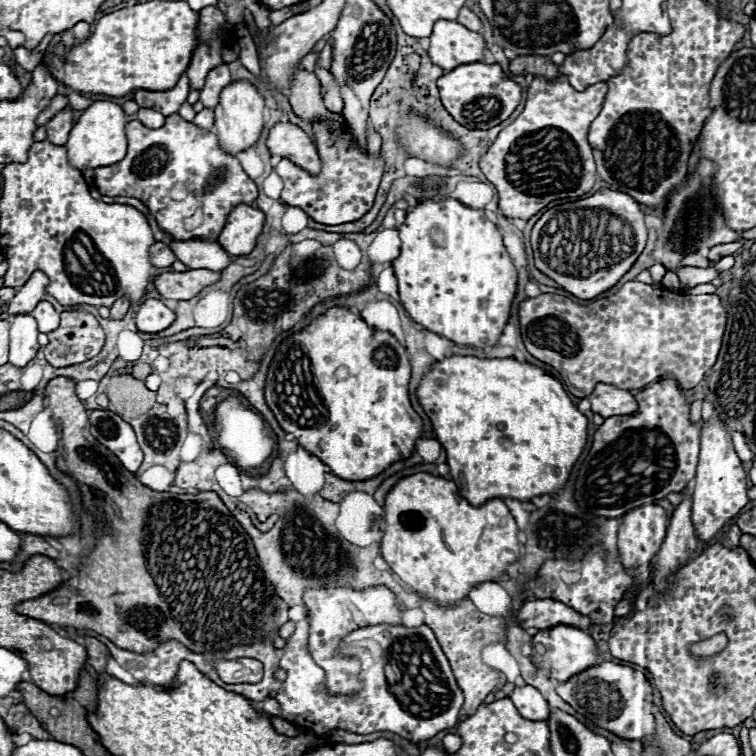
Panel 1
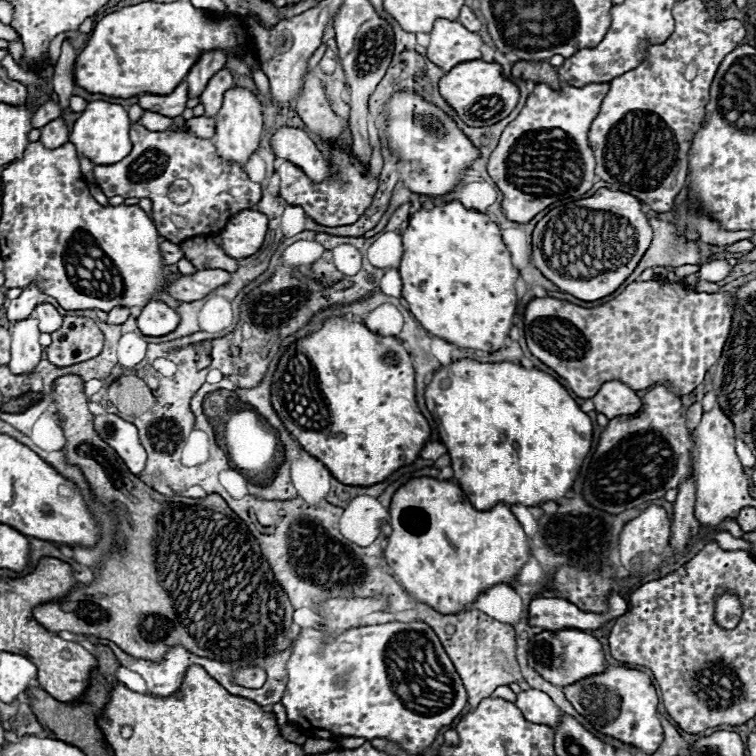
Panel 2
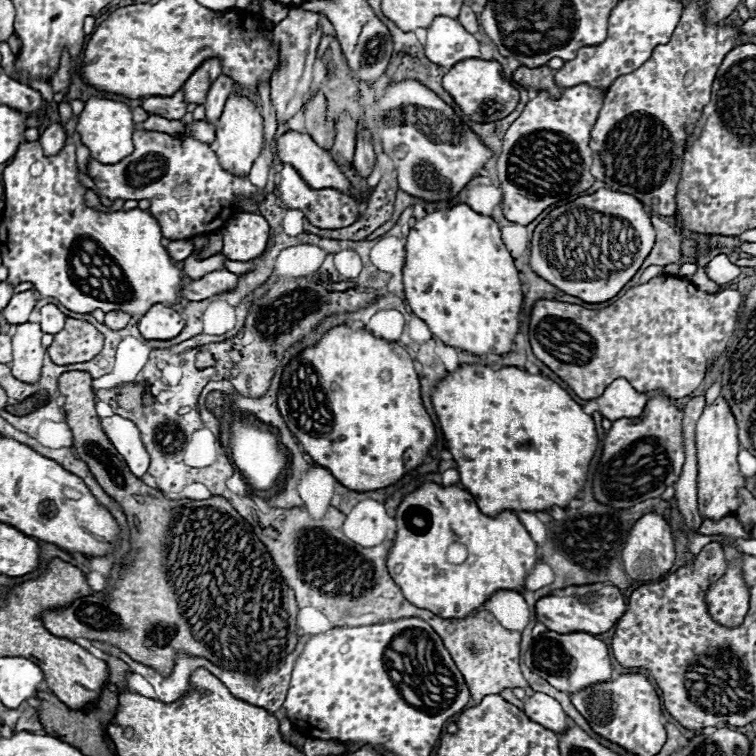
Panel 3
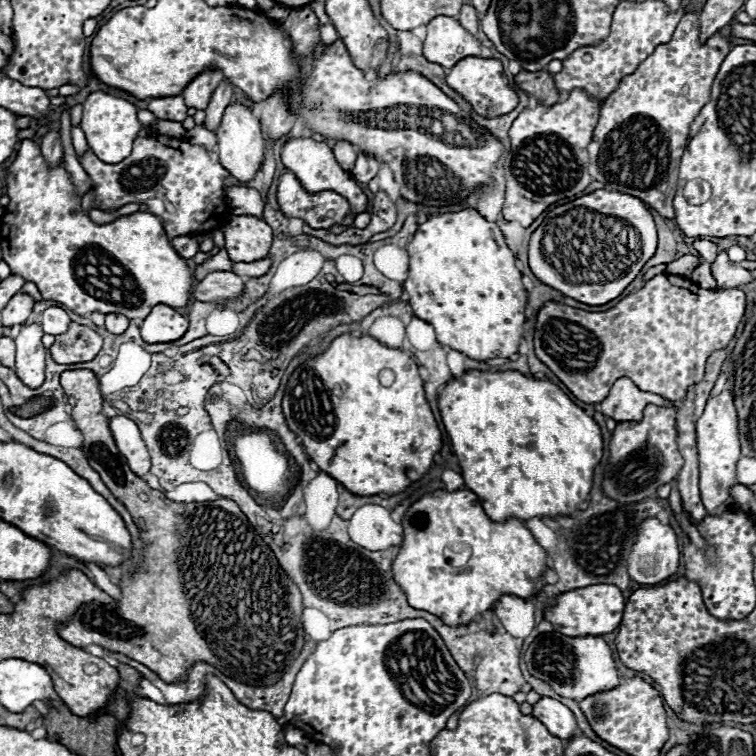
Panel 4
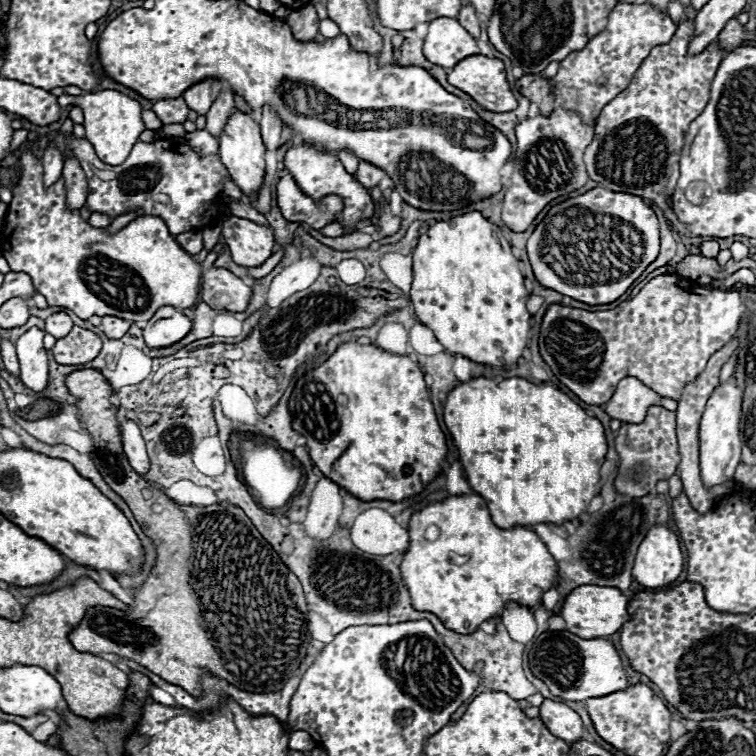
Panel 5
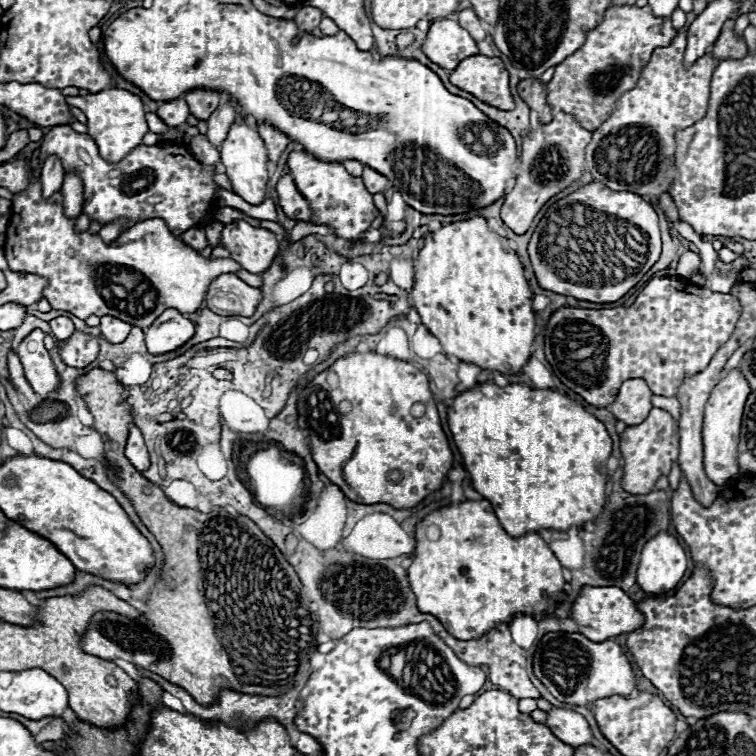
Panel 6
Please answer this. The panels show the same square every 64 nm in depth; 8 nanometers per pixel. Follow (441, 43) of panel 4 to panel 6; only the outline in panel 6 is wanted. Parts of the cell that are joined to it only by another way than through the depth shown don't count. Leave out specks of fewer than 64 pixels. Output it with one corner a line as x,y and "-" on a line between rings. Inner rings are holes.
456,20
432,22
422,50
434,64
446,70
454,70
464,58
478,54
476,42

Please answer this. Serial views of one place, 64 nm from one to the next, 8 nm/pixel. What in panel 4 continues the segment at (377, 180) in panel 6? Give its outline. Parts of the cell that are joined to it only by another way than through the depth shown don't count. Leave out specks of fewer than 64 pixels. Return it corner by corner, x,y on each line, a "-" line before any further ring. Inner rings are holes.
358,154
358,160
356,160
356,166
352,170
352,176
362,182
362,184
368,184
372,178
376,178
380,172
380,164
374,160
374,158
368,158
366,154

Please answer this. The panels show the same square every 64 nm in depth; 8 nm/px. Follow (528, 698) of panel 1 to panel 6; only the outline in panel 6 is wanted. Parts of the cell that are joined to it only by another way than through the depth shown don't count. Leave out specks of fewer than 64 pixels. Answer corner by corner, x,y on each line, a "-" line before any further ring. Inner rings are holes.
552,708
552,712
548,712
546,724
556,734
556,738
560,738
562,742
574,748
594,744
594,736
588,722
584,720
582,714
570,708

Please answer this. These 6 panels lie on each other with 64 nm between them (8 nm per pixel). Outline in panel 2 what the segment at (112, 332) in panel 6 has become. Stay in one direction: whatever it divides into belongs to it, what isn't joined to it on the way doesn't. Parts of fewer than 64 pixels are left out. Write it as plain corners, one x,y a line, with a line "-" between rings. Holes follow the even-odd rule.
116,306
114,310
110,310
108,312
108,324
124,324
126,320
128,320
128,316
130,316
130,310
128,308
122,308
122,306

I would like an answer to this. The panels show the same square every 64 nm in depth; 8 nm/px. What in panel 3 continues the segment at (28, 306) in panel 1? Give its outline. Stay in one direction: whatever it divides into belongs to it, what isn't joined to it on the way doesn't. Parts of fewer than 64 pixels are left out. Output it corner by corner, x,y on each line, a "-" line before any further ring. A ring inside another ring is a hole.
26,290
26,292
14,294
10,304
2,310
2,314
8,324
24,324
28,320
28,314
32,312
34,304
36,304
34,290

